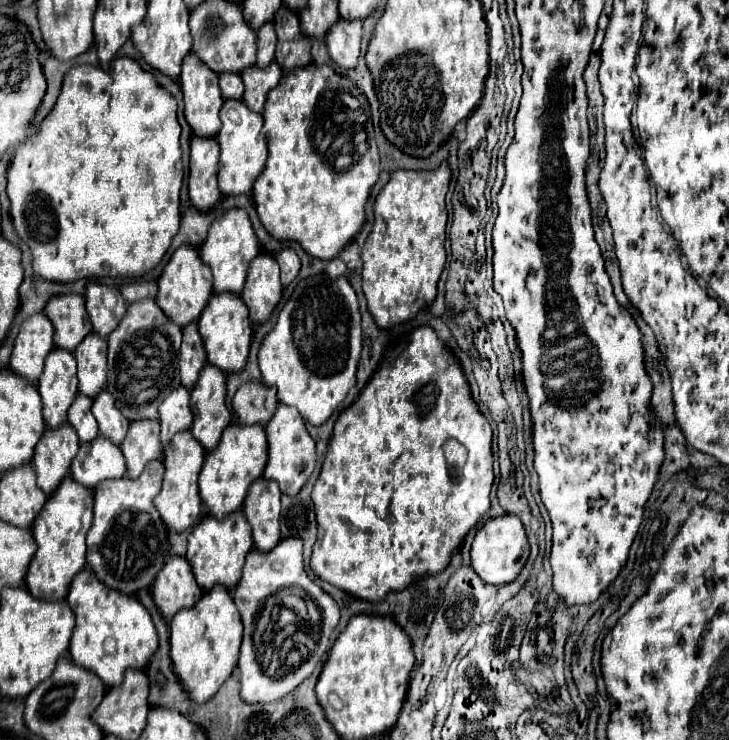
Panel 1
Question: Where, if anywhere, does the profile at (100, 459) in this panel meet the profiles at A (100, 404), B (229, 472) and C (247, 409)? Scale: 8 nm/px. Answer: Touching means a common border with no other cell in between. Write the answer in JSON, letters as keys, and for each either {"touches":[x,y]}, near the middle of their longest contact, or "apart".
{"A":{"touches":[109,439]},"B":"apart","C":"apart"}

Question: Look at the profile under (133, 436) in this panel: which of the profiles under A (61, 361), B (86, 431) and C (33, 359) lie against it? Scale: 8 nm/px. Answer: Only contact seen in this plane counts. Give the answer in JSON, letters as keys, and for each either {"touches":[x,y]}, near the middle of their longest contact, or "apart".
{"A":"apart","B":"apart","C":"apart"}

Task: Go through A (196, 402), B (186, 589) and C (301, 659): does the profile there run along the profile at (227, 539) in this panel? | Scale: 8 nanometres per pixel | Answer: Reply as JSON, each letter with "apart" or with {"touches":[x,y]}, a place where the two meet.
{"A":"apart","B":{"touches":[193,573]},"C":{"touches":[242,567]}}

